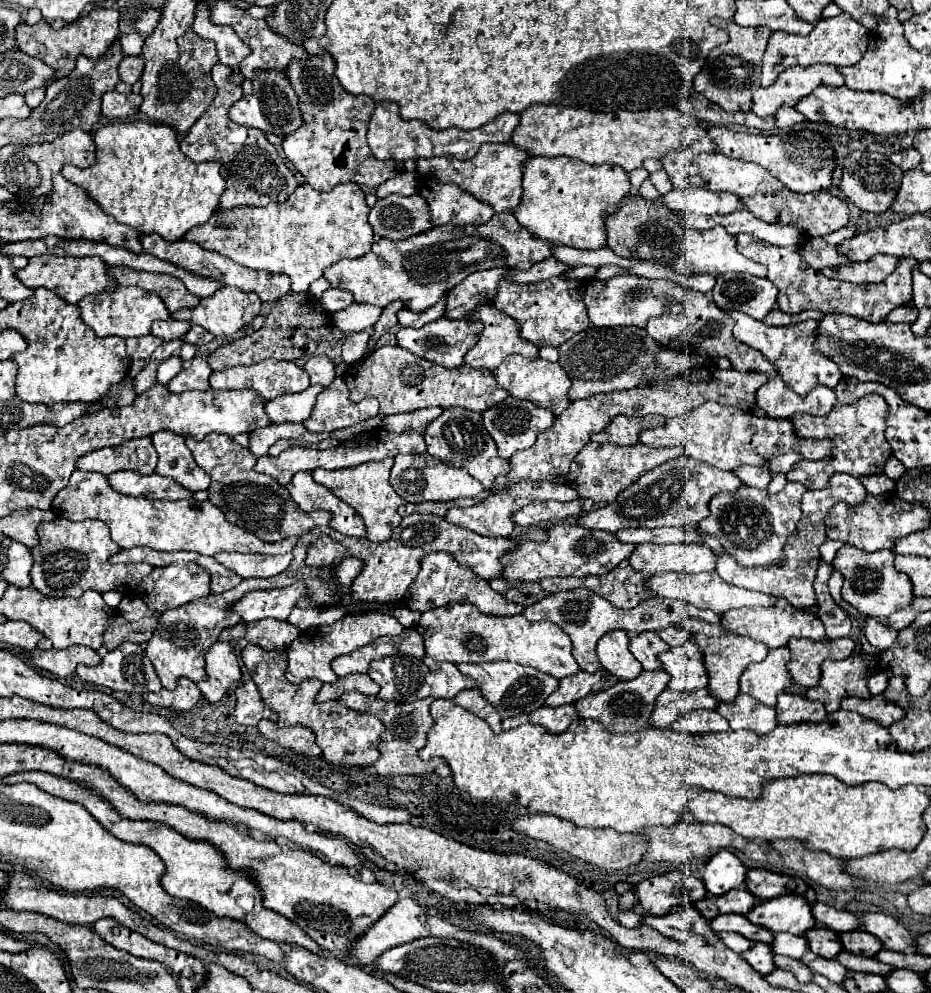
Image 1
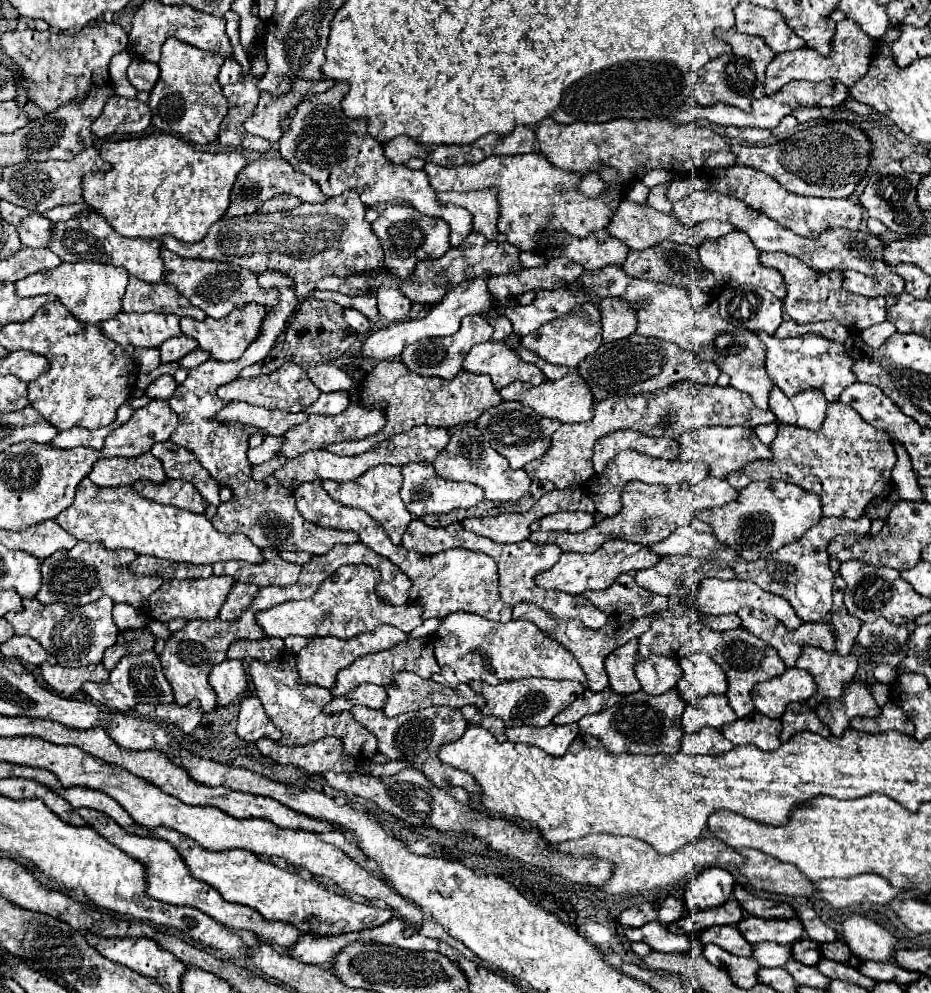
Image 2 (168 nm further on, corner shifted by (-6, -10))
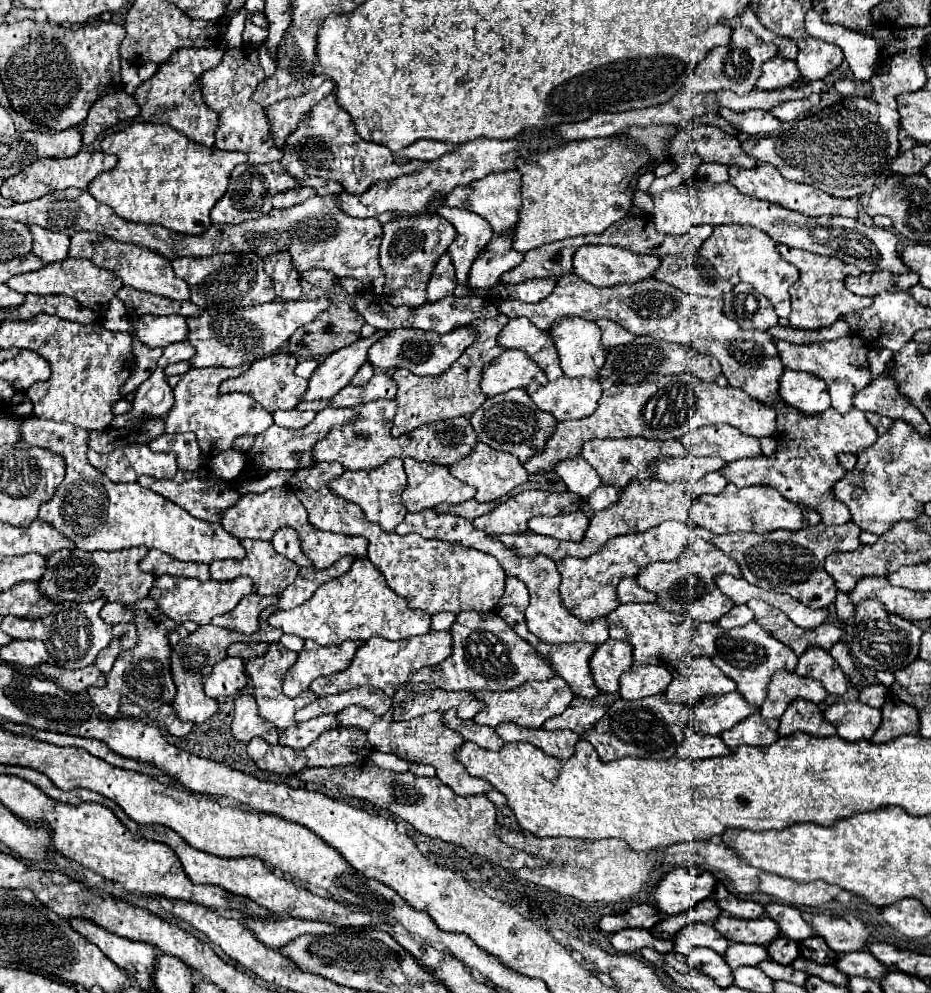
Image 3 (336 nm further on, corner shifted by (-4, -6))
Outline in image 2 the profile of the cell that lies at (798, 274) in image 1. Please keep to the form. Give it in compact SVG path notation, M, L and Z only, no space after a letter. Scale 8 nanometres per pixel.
M761 251L759 261L763 265L777 269L787 285L787 295L783 299L783 309L789 313L789 317L795 323L813 323L813 321L827 321L835 319L841 325L847 325L847 329L855 329L855 333L883 323L887 319L887 307L895 305L895 295L887 297L863 297L849 293L841 287L841 271L831 271L831 273L817 273L797 257L789 253L765 253Z

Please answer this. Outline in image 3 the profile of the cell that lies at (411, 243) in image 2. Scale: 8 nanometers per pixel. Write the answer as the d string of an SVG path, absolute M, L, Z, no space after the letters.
M421 213L399 217L391 223L383 225L385 237L381 243L381 269L385 273L385 289L383 297L391 305L407 305L407 307L421 307L427 303L427 281L431 279L433 267L437 259L447 251L447 247L455 239L455 227L443 219L441 215Z

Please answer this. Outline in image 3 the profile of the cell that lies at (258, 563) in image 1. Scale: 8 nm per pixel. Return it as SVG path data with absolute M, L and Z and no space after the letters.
M241 539L241 545L245 547L247 555L241 561L225 559L225 561L213 561L211 563L211 579L215 581L231 581L241 575L253 579L253 587L257 589L259 595L281 595L297 577L299 567L289 561L287 557L279 555L269 541L259 541L259 539Z

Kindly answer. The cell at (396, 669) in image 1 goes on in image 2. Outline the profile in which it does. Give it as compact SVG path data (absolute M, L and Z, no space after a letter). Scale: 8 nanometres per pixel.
M395 673L395 681L391 685L387 685L385 689L389 693L387 705L383 709L383 713L387 717L395 717L395 715L401 715L407 711L419 711L419 709L425 709L431 705L445 705L451 709L461 709L463 705L477 705L477 707L485 705L483 697L479 697L479 693L475 693L469 685L457 685L455 689L447 689L431 679L421 679L415 673Z

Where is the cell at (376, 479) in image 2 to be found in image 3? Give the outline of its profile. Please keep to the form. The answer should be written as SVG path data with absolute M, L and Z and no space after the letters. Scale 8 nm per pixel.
M389 459L383 467L377 467L371 471L345 471L339 479L333 479L329 483L329 489L335 495L359 505L369 521L379 523L385 531L395 531L395 527L403 521L407 513L407 509L401 503L401 493L405 485L407 485L407 475L403 471L403 461Z

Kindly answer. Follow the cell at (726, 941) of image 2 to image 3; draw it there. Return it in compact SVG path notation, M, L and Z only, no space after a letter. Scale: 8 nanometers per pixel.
M701 923L701 925L687 925L677 933L673 939L675 951L683 955L691 955L693 949L697 947L709 947L715 953L725 953L729 947L729 941L711 925L711 923Z

